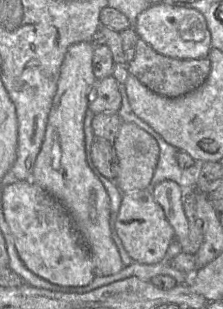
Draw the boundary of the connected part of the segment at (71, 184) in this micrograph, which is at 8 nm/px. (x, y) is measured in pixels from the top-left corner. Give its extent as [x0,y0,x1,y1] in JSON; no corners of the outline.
[31,41,124,276]

